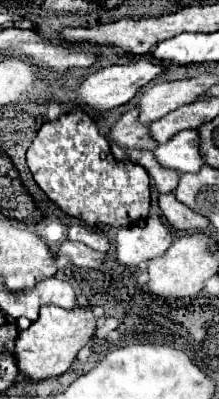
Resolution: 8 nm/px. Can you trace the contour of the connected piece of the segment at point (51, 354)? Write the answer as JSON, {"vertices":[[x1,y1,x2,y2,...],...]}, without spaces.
{"vertices":[[42,306,40,318,32,322,28,330,22,330,16,340,16,360,22,374,30,376,32,380,44,380,52,376,64,374,76,354,94,338,96,332,96,316,92,314,92,308,72,308,64,310,58,306]]}

